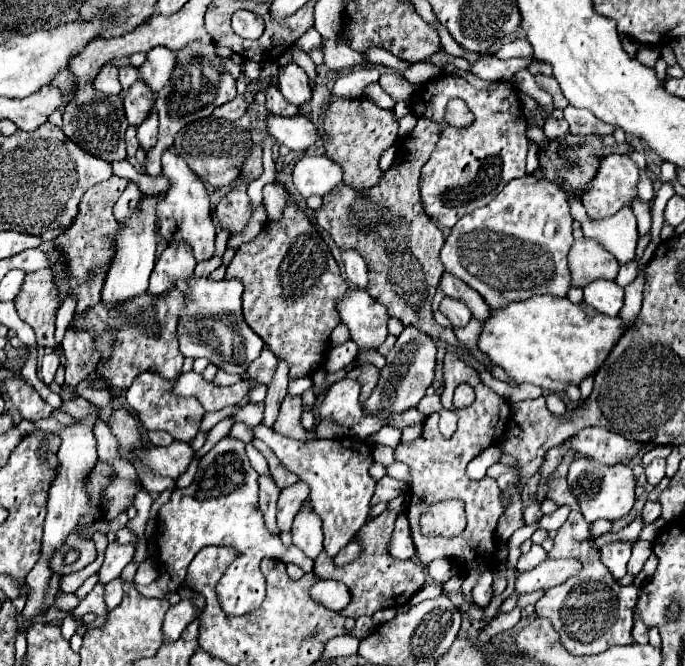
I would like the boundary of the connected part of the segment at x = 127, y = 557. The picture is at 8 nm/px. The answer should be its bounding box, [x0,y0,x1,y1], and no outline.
[99,542,135,584]

